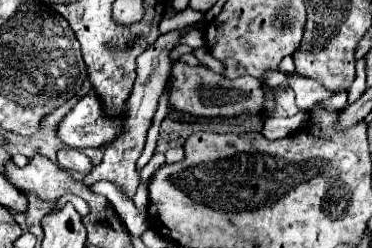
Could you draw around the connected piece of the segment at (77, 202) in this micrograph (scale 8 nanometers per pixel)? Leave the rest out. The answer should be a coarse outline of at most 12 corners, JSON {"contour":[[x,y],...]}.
{"contour":[[72,193],[58,199],[58,207],[72,203],[82,217],[90,213],[88,203]]}

